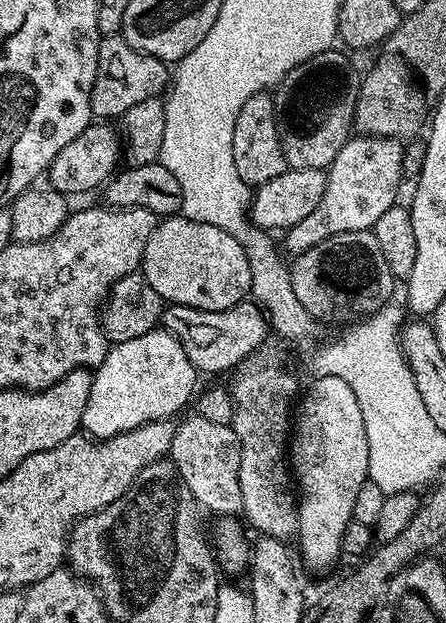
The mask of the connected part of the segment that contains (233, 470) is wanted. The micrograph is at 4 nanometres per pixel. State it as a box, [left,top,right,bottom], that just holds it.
[169,414,243,516]

